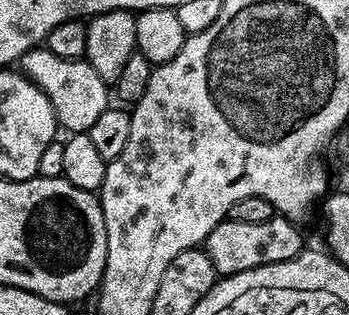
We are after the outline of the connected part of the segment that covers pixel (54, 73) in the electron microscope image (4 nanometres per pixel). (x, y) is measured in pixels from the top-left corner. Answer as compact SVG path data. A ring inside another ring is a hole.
M37 46L18 61L18 68L23 75L38 85L42 94L46 94L46 98L50 98L56 123L63 131L65 128L65 133L88 133L90 126L94 126L94 121L110 106L109 85L102 78L98 78L98 70L94 70L94 66L90 66L83 58L63 60L47 46Z

